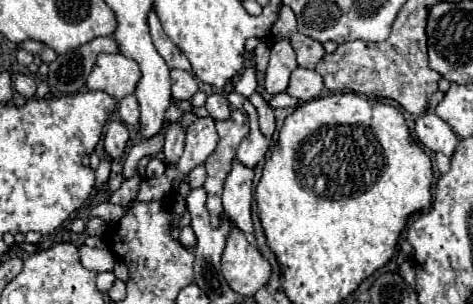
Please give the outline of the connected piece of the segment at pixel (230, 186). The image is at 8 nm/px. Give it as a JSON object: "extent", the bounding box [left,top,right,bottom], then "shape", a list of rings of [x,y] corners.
{"extent":[223,161,253,235],"shape":[[[233,161],[233,169],[225,181],[223,209],[235,223],[235,227],[239,227],[247,235],[253,235],[251,201],[253,201],[253,169],[241,167],[241,163]]]}

